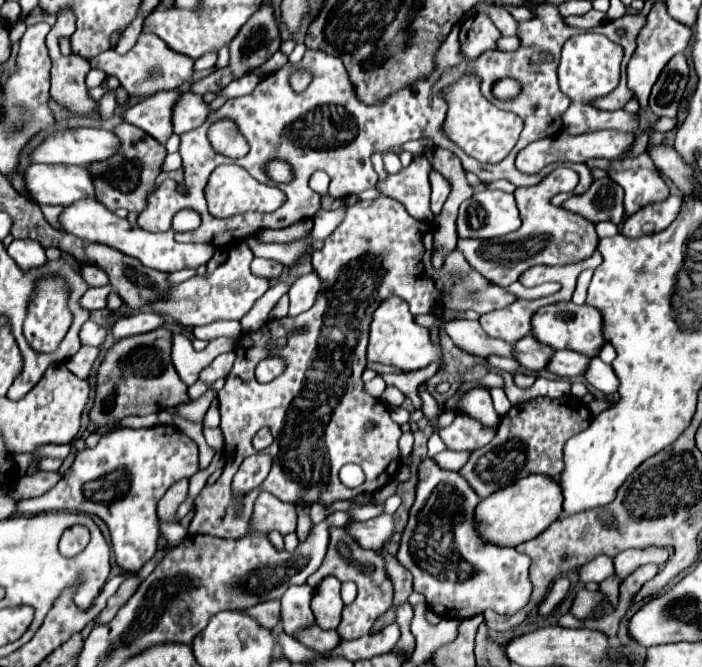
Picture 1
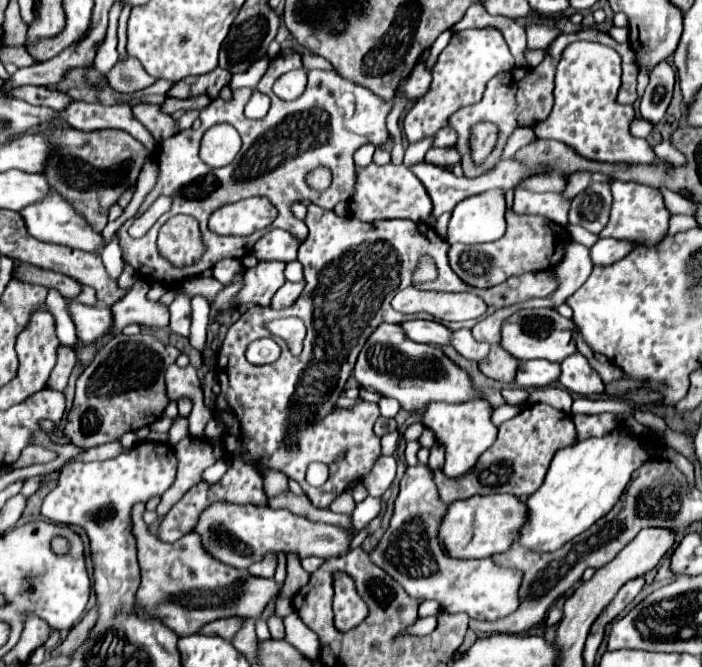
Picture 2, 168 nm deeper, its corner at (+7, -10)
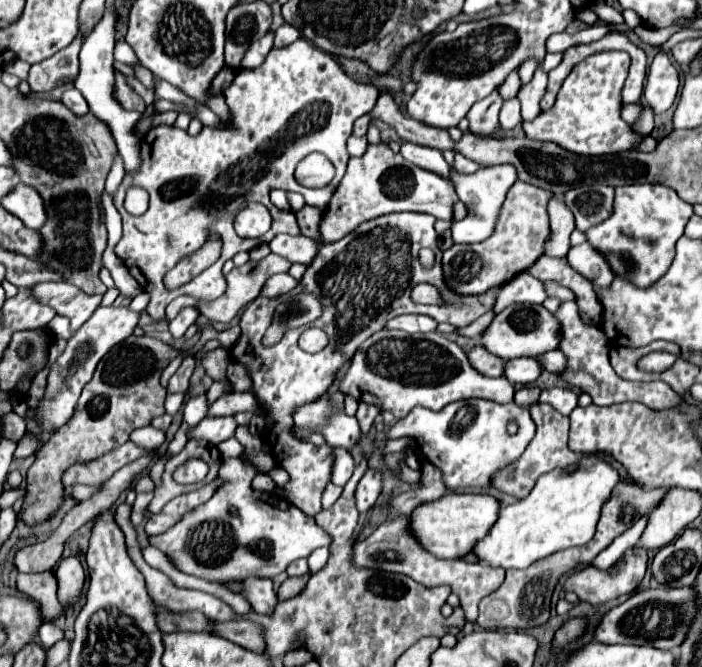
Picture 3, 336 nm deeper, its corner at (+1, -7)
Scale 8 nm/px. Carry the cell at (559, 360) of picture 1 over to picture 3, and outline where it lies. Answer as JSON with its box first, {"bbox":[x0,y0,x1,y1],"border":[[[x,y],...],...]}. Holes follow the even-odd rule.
{"bbox":[504,357,542,385],"border":[[[518,357],[518,359],[510,359],[504,363],[504,377],[510,383],[528,385],[528,383],[536,381],[540,377],[540,373],[542,373],[542,367],[532,357]]]}

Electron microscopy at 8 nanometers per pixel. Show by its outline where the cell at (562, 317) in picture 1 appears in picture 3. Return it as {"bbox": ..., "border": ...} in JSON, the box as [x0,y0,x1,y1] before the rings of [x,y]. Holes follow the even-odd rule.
{"bbox":[482,303,560,361],"border":[[[522,303],[522,305],[510,305],[504,311],[500,311],[492,323],[482,331],[482,347],[486,351],[490,351],[492,355],[508,361],[508,359],[516,359],[516,357],[534,357],[534,355],[542,355],[544,351],[552,351],[558,349],[560,343],[560,327],[558,327],[558,319],[548,313],[542,305],[530,305],[530,303]],[[512,311],[524,311],[520,313],[514,321],[512,321]]]}

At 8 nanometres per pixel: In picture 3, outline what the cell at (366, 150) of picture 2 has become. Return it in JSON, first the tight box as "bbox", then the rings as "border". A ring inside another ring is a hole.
{"bbox":[348,137,368,157],"border":[[[350,137],[350,139],[348,139],[348,153],[350,153],[350,157],[360,157],[360,155],[364,155],[366,147],[368,147],[366,137]]]}

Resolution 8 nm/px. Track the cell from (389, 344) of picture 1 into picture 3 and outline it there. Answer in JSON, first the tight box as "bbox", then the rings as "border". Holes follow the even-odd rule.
{"bbox":[338,331,514,419],"border":[[[378,331],[368,337],[354,361],[350,361],[338,389],[354,399],[374,405],[380,413],[390,411],[394,419],[402,419],[408,415],[412,407],[428,407],[432,411],[440,411],[452,401],[460,399],[492,399],[496,403],[514,401],[514,387],[504,379],[488,379],[476,371],[468,363],[466,353],[446,335],[432,333],[406,333],[406,331]]]}

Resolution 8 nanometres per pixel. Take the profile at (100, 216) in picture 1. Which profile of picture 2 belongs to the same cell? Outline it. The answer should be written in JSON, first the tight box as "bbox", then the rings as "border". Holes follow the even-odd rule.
{"bbox":[20,194,104,252],"border":[[[58,194],[54,198],[46,198],[46,202],[38,202],[38,206],[28,206],[26,210],[20,210],[20,214],[28,226],[28,232],[36,240],[62,244],[62,246],[68,246],[74,250],[84,250],[84,252],[96,252],[104,244],[102,234],[92,230],[92,226],[86,222],[86,218]]]}

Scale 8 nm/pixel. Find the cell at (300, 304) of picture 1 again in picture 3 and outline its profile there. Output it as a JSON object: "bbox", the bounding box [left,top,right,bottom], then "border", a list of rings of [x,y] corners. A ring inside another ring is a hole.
{"bbox":[260,273,298,297],"border":[[[278,273],[278,275],[272,275],[272,277],[264,283],[260,295],[278,297],[278,295],[284,295],[284,293],[292,291],[296,285],[298,285],[298,281],[296,281],[294,277],[290,277],[288,273]]]}

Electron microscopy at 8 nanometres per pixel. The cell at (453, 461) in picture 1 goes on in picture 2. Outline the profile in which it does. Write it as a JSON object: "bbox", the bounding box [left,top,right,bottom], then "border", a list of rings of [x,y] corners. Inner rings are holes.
{"bbox":[422,398,498,478],"border":[[[484,398],[466,400],[460,404],[432,402],[428,406],[428,410],[422,416],[422,424],[426,428],[430,428],[432,432],[436,432],[436,440],[440,444],[446,444],[446,464],[442,468],[442,472],[446,476],[456,478],[456,476],[466,474],[466,470],[470,470],[470,466],[474,466],[478,456],[494,444],[498,428],[492,424],[490,414],[492,414],[492,406]]]}

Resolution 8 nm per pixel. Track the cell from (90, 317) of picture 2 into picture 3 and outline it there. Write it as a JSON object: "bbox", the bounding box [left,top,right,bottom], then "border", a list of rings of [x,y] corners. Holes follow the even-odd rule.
{"bbox":[30,281,102,331],"border":[[[66,281],[36,283],[30,287],[30,293],[38,303],[52,307],[56,315],[68,317],[72,331],[80,329],[102,301],[100,295],[84,295],[84,291]]]}

